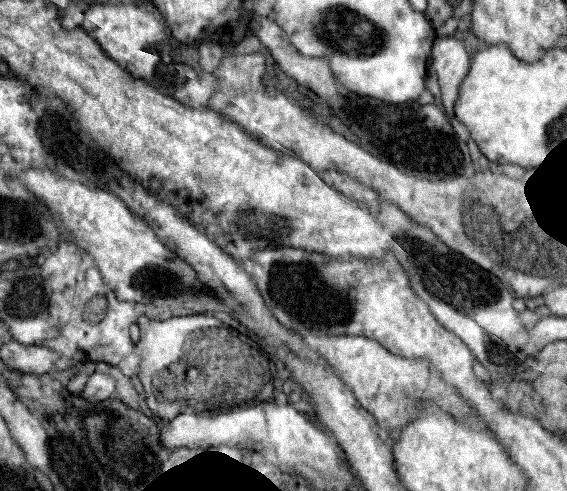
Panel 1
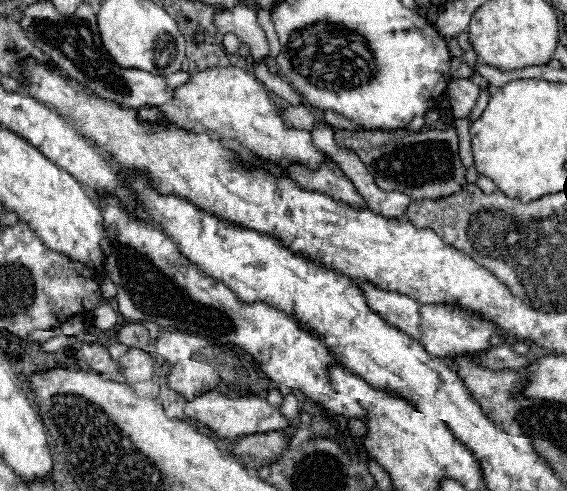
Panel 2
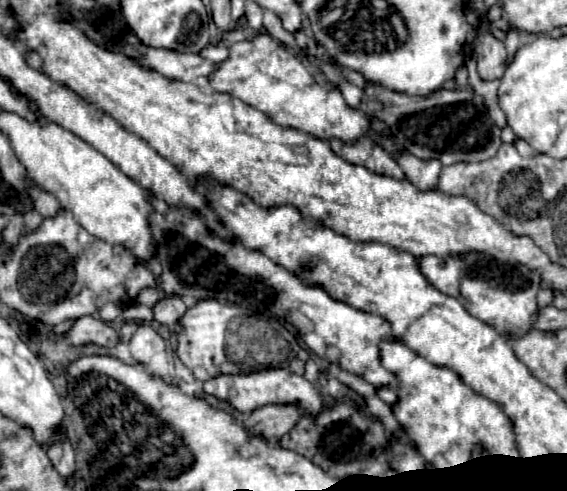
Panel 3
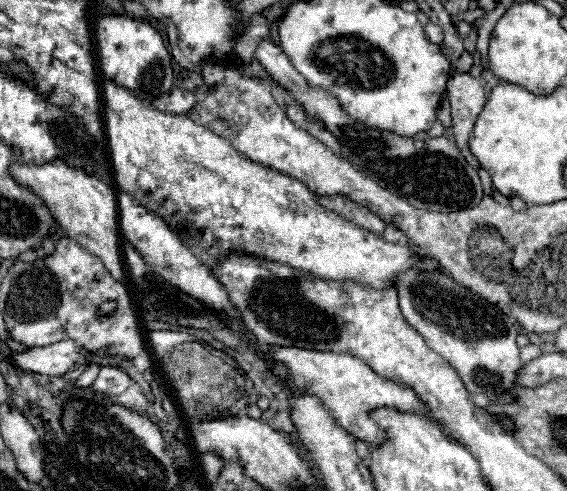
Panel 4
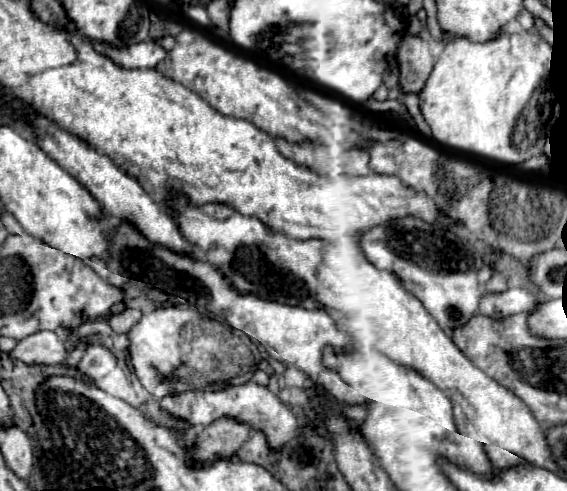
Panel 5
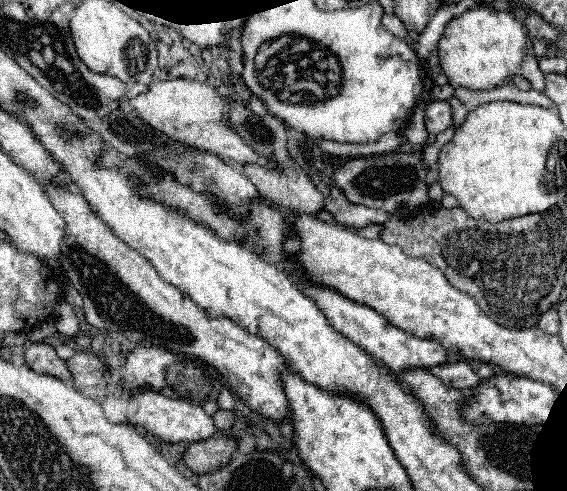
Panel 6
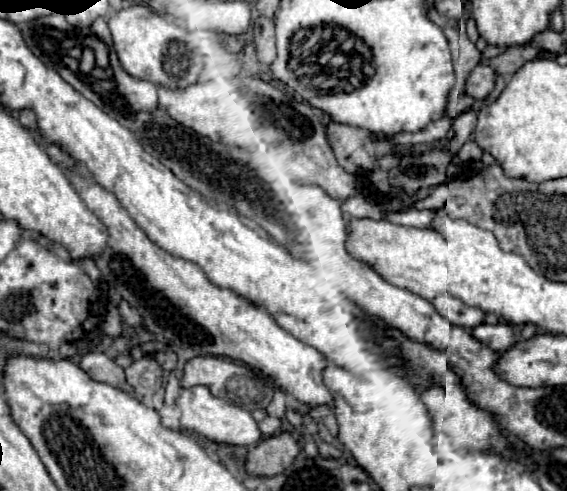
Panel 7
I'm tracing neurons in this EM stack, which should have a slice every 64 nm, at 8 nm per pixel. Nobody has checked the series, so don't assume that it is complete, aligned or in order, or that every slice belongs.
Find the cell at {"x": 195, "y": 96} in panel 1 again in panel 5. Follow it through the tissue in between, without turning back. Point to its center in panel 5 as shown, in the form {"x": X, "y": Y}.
{"x": 144, "y": 56}

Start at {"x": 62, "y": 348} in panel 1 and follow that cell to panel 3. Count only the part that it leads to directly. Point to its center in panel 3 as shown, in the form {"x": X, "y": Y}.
{"x": 59, "y": 272}

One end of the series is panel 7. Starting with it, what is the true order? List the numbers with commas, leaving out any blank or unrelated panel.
7, 6, 2, 3, 5, 4, 1

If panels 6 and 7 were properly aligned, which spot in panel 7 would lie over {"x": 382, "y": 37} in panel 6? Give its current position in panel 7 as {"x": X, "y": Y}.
{"x": 416, "y": 26}

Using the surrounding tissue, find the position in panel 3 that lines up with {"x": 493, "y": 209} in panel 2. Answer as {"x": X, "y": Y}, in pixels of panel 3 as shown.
{"x": 527, "y": 167}

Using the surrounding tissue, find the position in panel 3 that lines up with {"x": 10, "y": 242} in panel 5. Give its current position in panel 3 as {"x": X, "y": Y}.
{"x": 50, "y": 232}

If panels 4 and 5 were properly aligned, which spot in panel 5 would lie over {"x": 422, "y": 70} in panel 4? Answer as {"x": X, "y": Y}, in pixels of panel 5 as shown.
{"x": 368, "y": 37}

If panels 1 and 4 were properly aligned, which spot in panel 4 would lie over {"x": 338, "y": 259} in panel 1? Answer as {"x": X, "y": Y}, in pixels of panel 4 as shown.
{"x": 326, "y": 277}

